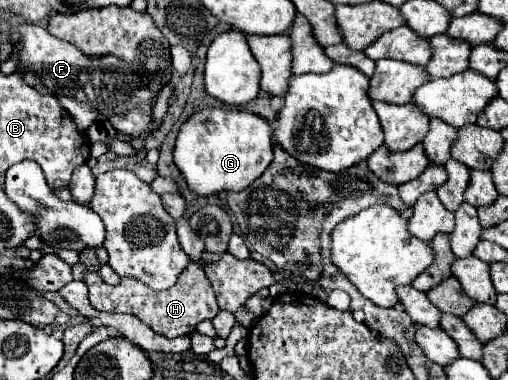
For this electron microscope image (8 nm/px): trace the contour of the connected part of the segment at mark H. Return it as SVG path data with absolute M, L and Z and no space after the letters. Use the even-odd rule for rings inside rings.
M85 248L79 253L79 258L80 262L88 268L83 281L88 285L90 303L96 311L138 315L138 319L144 321L158 335L164 335L170 339L180 337L180 335L190 335L190 333L194 333L194 327L200 321L206 321L206 319L212 321L220 311L220 307L216 303L214 289L204 273L204 269L198 263L190 263L182 271L182 275L178 275L178 283L174 287L164 289L164 291L154 291L154 289L146 287L144 283L140 283L138 279L122 279L120 285L104 283L97 273L100 264L97 261L94 248ZM136 309L138 309L138 313L134 313Z

